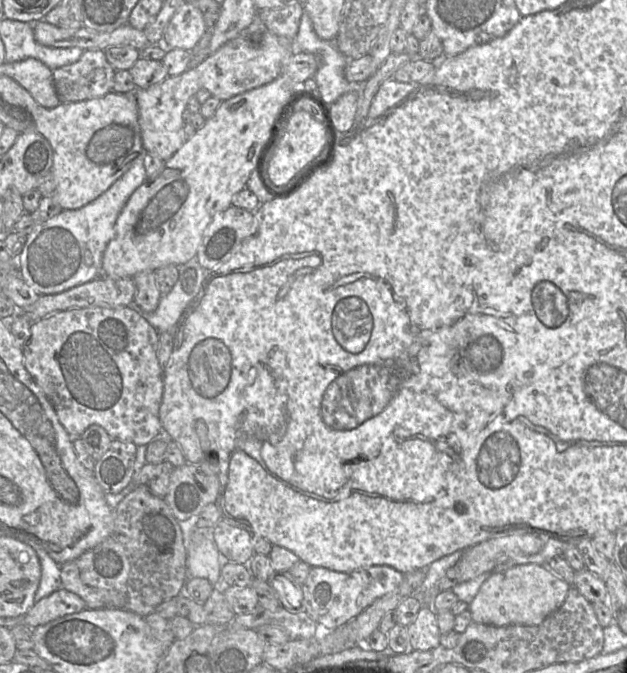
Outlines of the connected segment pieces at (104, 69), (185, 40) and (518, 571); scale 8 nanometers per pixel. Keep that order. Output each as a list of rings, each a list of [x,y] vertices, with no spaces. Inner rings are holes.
[[[102,50],[84,51],[80,59],[52,71],[60,103],[99,98],[113,91],[114,68]]]
[[[186,2],[165,27],[162,44],[167,49],[192,51],[206,31],[207,26],[200,10]]]
[[[534,563],[515,565],[502,572],[492,572],[468,604],[472,622],[507,626],[541,624],[565,601],[570,585],[555,576],[547,565]]]

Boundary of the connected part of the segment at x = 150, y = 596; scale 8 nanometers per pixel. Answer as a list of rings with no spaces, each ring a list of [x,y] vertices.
[[[135,487],[113,510],[113,528],[110,534],[99,544],[91,549],[88,549],[78,558],[66,562],[60,566],[62,587],[74,594],[77,594],[83,599],[86,608],[103,609],[103,608],[118,608],[133,612],[141,617],[148,616],[153,613],[155,608],[161,603],[168,601],[180,594],[182,587],[188,579],[186,568],[186,548],[184,546],[184,533],[187,524],[182,524],[174,517],[166,500],[157,497],[149,492],[145,487]]]

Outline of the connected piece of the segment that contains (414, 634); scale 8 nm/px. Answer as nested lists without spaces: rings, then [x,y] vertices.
[[[422,605],[416,620],[407,626],[407,630],[413,650],[427,651],[440,646],[437,613],[429,605]]]

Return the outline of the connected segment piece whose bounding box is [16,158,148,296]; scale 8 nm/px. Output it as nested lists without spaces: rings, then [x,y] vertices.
[[[138,158],[134,165],[131,166],[118,180],[116,180],[104,193],[102,193],[98,198],[88,203],[87,205],[79,208],[79,209],[71,209],[71,210],[62,210],[60,213],[55,215],[54,217],[48,219],[46,222],[41,224],[36,224],[30,234],[26,237],[26,243],[23,247],[22,252],[16,259],[17,268],[19,270],[19,275],[25,281],[25,283],[31,287],[39,296],[41,295],[52,295],[62,293],[76,286],[82,285],[84,283],[90,282],[101,276],[101,268],[102,268],[102,259],[105,249],[108,243],[115,236],[115,224],[116,220],[125,206],[126,202],[133,194],[133,192],[142,185],[148,179],[146,170],[144,168],[143,158]]]

